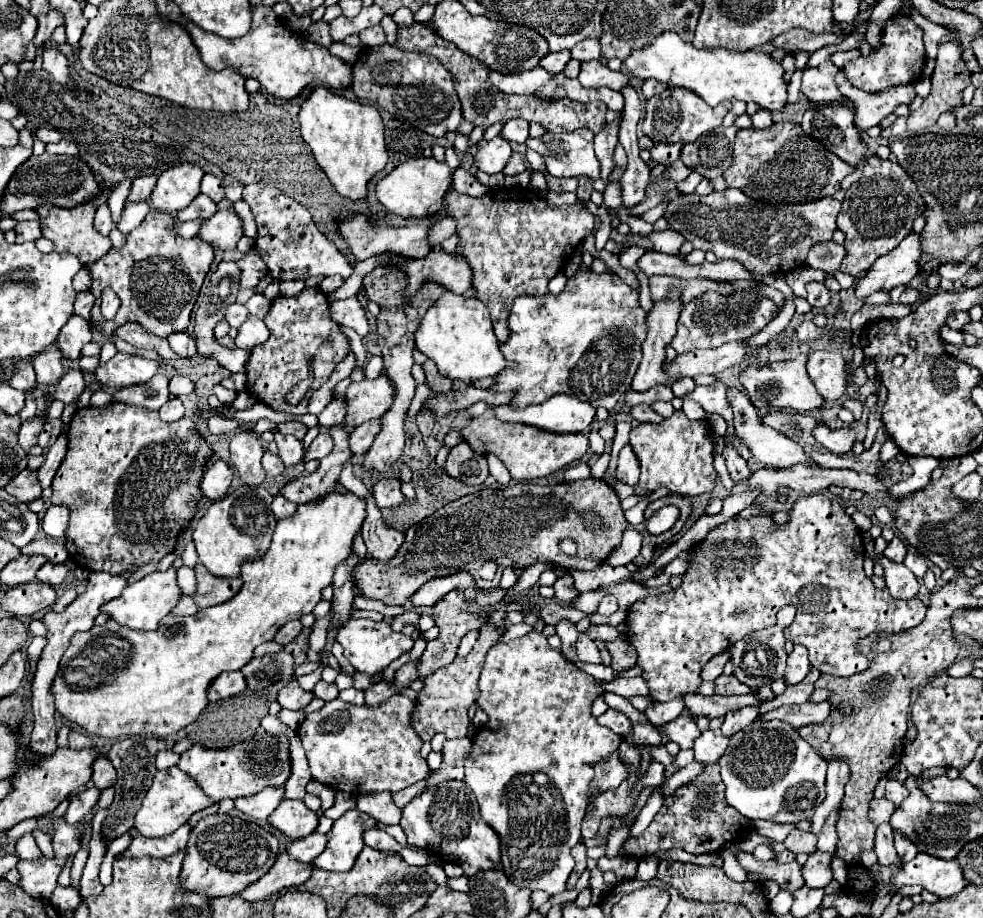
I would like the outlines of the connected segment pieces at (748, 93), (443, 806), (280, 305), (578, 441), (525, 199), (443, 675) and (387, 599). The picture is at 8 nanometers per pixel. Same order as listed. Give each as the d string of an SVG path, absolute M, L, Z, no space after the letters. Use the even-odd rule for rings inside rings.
M663 31L661 35L655 37L653 45L647 45L643 49L635 49L631 51L631 55L625 59L625 67L631 75L641 77L641 79L649 79L655 77L659 81L669 83L671 87L685 87L693 93L697 93L703 101L707 101L711 107L719 105L724 100L740 100L755 101L759 107L775 111L775 109L783 109L787 105L787 83L783 79L785 69L781 63L773 61L769 51L727 51L723 47L715 47L715 49L697 49L691 43L685 43L675 31Z
M443 781L441 785L427 789L425 793L417 795L411 803L407 803L401 811L401 829L407 835L407 843L427 849L429 853L437 855L443 861L455 863L459 865L467 877L473 877L481 871L489 871L489 869L503 869L503 865L499 863L501 859L501 843L499 843L499 835L495 835L495 829L491 829L479 815L479 805L475 795L471 793L471 789L461 789L463 781Z
M307 287L295 297L279 295L273 299L269 313L265 315L265 325L271 335L263 345L255 345L251 349L251 357L247 363L247 391L257 397L257 401L269 405L275 411L285 411L295 417L307 413L307 403L311 395L331 377L335 365L343 361L349 353L349 341L339 331L339 325L329 317L329 301L321 289ZM313 369L313 385L307 397L297 405L287 405L285 395L303 379L309 377Z
M485 411L483 415L469 421L469 425L461 431L465 441L479 453L497 455L503 465L509 469L511 477L517 481L535 479L551 475L569 463L581 459L587 453L589 441L583 433L579 435L551 435L551 431L539 431L539 427L527 427L525 423L503 423L495 419L493 411Z
M579 177L577 185L577 197L579 201L575 205L559 205L553 207L547 203L545 195L537 195L531 189L507 189L507 187L493 187L487 191L487 195L475 199L461 195L457 191L449 191L445 197L445 211L449 217L457 221L455 233L459 235L457 253L463 255L473 271L473 289L477 291L477 299L487 305L491 311L491 321L495 327L495 335L499 343L505 343L509 339L509 327L507 327L507 315L511 309L511 303L515 297L527 293L527 295L545 295L547 283L561 271L565 259L577 251L581 241L593 231L593 215L587 211L585 203L591 199L593 193L593 179Z
M485 623L481 627L477 645L467 653L465 659L455 657L453 663L449 663L447 667L441 667L439 671L431 673L423 681L424 687L417 693L415 709L413 709L413 729L423 741L431 741L435 733L443 733L447 739L465 737L467 735L467 727L469 727L467 711L469 711L471 705L475 705L477 695L479 695L477 679L481 675L485 655L495 643L499 643L503 633L505 633L505 627L497 627L493 623Z
M583 479L583 481L573 481L573 483L561 483L561 485L555 485L555 487L541 487L537 483L515 483L515 489L511 489L511 485L507 487L485 487L473 495L465 495L453 503L447 503L445 507L441 507L435 515L423 519L423 523L417 523L415 527L411 527L407 533L405 533L405 543L403 547L399 549L397 557L391 559L391 561L375 561L375 559L367 559L363 563L359 563L355 567L355 583L357 583L357 591L363 595L363 597L369 597L369 599L379 599L383 601L385 605L403 605L405 601L411 599L411 595L421 587L425 585L427 581L435 579L435 577L443 577L443 575L453 575L453 573L461 573L461 571L467 571L473 575L475 581L479 581L479 567L485 563L485 561L495 561L499 565L499 573L505 569L505 567L515 567L515 569L527 569L535 563L551 563L555 567L563 567L563 569L585 569L585 571L591 571L595 569L597 565L605 563L605 559L611 555L611 551L615 547L621 545L621 537L623 537L623 531L625 529L637 529L641 535L643 535L643 547L641 547L641 553L637 557L637 565L639 567L645 567L651 563L653 559L653 553L659 545L663 545L665 541L669 541L671 537L675 537L685 521L689 519L691 511L693 511L693 503L691 499L687 497L681 497L681 495L671 495L671 497L663 497L659 501L651 501L645 509L645 519L649 519L659 507L663 505L677 505L679 511L681 511L681 517L679 521L675 523L675 527L663 535L649 535L647 529L645 529L645 523L633 527L629 525L629 521L625 519L623 515L623 509L621 509L621 501L619 497L615 495L613 487L609 487L603 479ZM467 529L489 529L489 531L479 531L479 533L471 533L467 535ZM563 539L573 539L575 545L577 545L577 553L573 557L567 557L561 549L559 549L559 543Z

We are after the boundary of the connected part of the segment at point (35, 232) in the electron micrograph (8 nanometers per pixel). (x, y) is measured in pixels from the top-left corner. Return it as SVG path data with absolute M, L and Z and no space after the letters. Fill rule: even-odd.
M23 221L15 225L15 233L17 233L17 243L35 241L41 237L41 227L37 221Z

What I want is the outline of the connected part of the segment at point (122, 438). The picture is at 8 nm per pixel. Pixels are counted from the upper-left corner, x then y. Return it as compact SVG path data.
M113 401L111 405L103 407L103 409L97 409L97 407L87 407L87 409L79 409L75 415L73 415L73 421L69 425L69 453L67 457L63 459L55 479L53 479L53 497L51 497L51 503L53 505L65 505L69 507L69 527L67 527L67 551L69 551L69 559L75 561L79 567L87 569L87 571L107 571L111 575L121 575L123 571L127 571L129 565L145 565L145 563L159 563L165 555L173 553L175 547L177 547L177 537L179 537L179 531L183 531L183 527L189 527L193 517L197 515L199 511L199 503L203 499L203 493L201 493L201 477L207 469L207 463L209 459L213 457L213 447L211 443L201 435L197 423L193 417L189 419L179 419L175 423L165 423L161 421L159 413L157 411L147 411L143 407L137 407L137 405L127 405L127 403L117 403Z

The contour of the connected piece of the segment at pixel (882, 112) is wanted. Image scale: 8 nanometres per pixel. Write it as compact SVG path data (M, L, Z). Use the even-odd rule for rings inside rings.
M841 71L837 73L835 83L837 83L839 91L843 93L843 97L847 97L857 107L855 124L862 139L863 131L873 125L879 125L879 121L883 117L887 117L889 113L893 113L893 109L897 105L909 105L915 99L913 85L903 85L903 87L887 89L883 93L873 95L873 93L863 93L861 89L853 87Z

